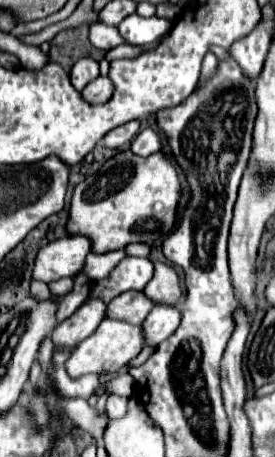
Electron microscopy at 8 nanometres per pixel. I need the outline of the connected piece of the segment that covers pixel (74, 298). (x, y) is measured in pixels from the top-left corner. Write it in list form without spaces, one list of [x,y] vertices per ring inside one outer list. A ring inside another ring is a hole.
[[[80,272],[74,276],[74,288],[66,296],[60,298],[60,310],[58,310],[58,322],[66,320],[78,306],[82,306],[90,296],[90,278]]]

